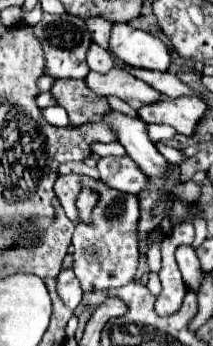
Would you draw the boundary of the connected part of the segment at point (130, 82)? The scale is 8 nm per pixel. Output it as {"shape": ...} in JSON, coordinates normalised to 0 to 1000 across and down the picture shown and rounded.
{"shape":[[[535,194],[498,217],[423,205],[413,223],[394,228],[404,246],[469,275],[554,275],[573,292],[592,292],[620,315],[657,315],[695,298],[751,292],[751,269],[714,257],[695,240],[620,223],[592,199]]]}

